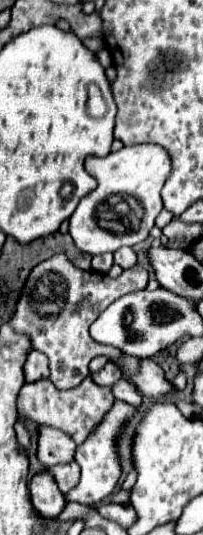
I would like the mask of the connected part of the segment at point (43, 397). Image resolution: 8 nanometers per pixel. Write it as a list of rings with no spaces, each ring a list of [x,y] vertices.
[[[86,377],[82,381],[82,387],[76,387],[74,391],[58,391],[46,379],[42,383],[26,383],[22,387],[22,393],[18,395],[20,417],[60,429],[66,435],[70,435],[78,445],[82,445],[86,437],[102,423],[104,415],[112,409],[112,405],[114,405],[114,397],[110,395],[110,387],[100,387],[92,383],[90,377]]]

